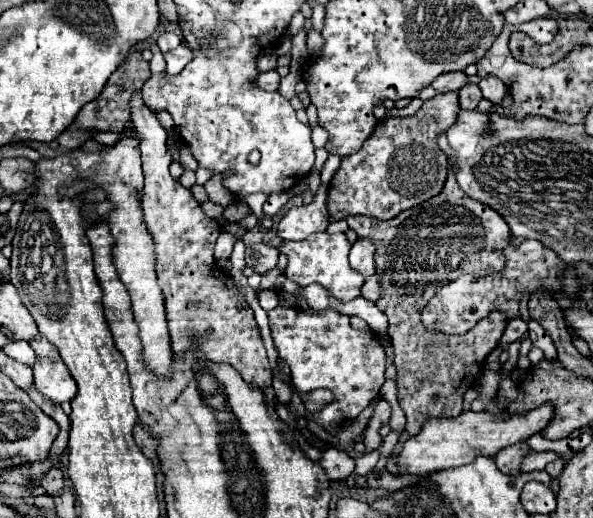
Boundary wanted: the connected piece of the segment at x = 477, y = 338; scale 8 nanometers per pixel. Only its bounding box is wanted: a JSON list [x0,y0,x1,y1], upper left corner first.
[347,170,509,436]

